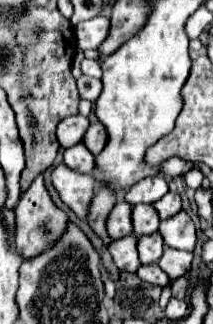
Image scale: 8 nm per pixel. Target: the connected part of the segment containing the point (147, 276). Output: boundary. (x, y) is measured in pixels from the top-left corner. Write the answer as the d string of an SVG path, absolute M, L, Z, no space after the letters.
M151 263L151 265L141 265L141 267L137 269L137 275L139 275L143 281L153 283L153 285L161 285L161 287L165 287L165 285L169 283L167 273L165 273L159 265L155 265L155 263Z

